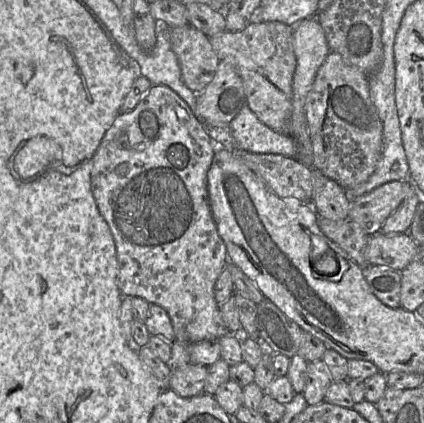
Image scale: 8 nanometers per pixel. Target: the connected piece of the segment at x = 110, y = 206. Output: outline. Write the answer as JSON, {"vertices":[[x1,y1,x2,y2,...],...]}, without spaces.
{"vertices":[[153,85,130,112,120,112,112,126,100,142,91,169,91,189,99,212,108,224,115,242,118,261,118,286,123,296,140,297,150,304,163,307,173,325,176,340,195,343,208,339,220,339,229,334,223,321,220,305,214,295,215,283,227,264,229,258,226,245,220,236,209,201,207,174,212,164,217,145,207,134,204,123,193,113,186,102,172,89,164,85]]}

